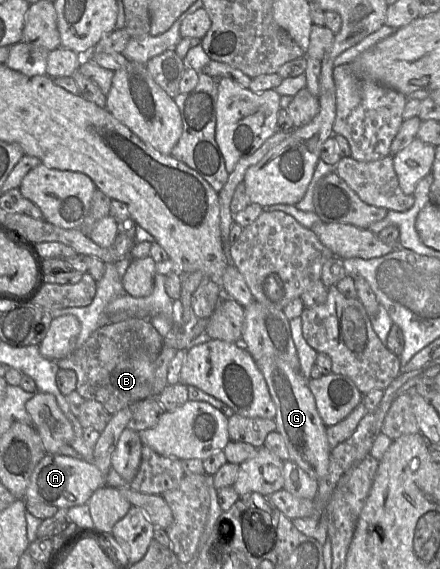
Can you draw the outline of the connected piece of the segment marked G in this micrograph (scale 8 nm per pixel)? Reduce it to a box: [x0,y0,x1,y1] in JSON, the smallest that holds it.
[255,357,332,481]

